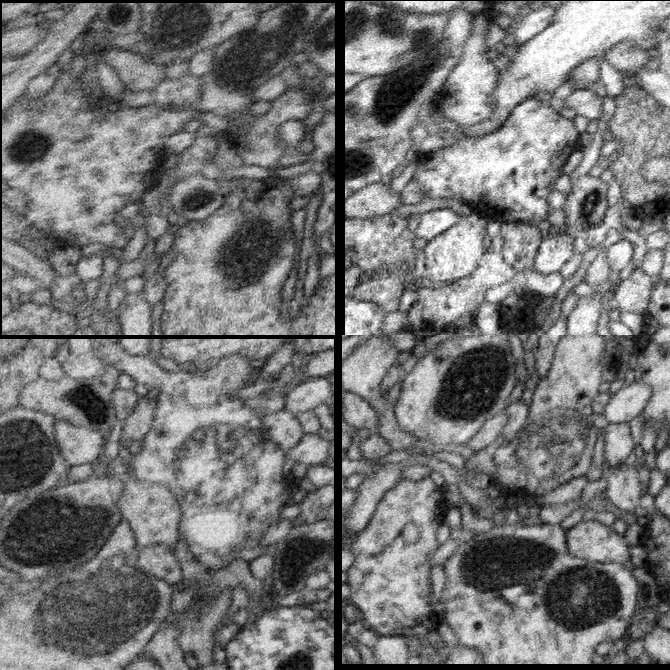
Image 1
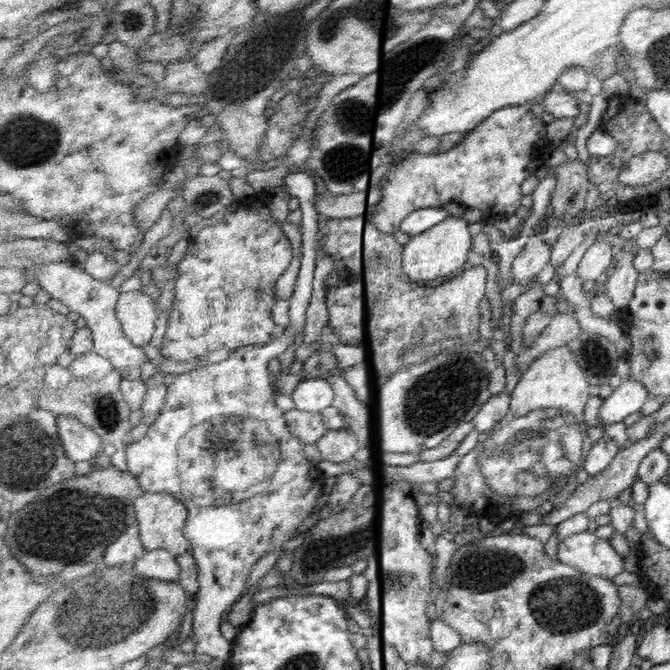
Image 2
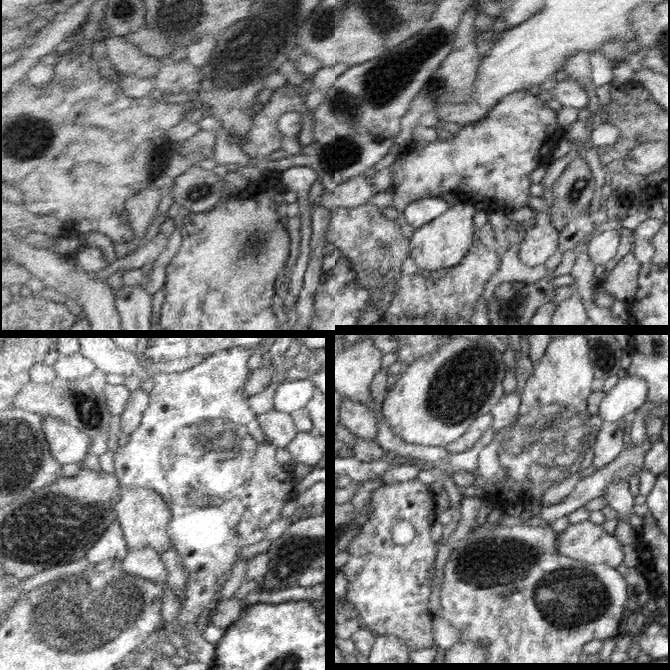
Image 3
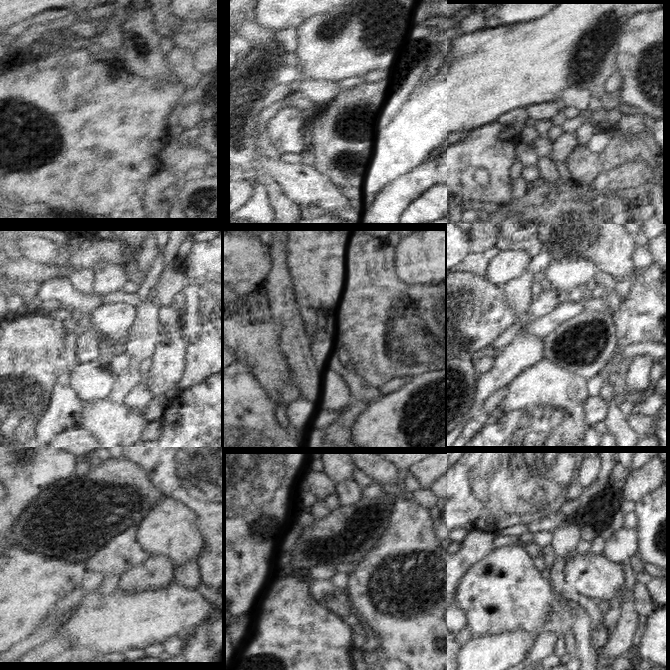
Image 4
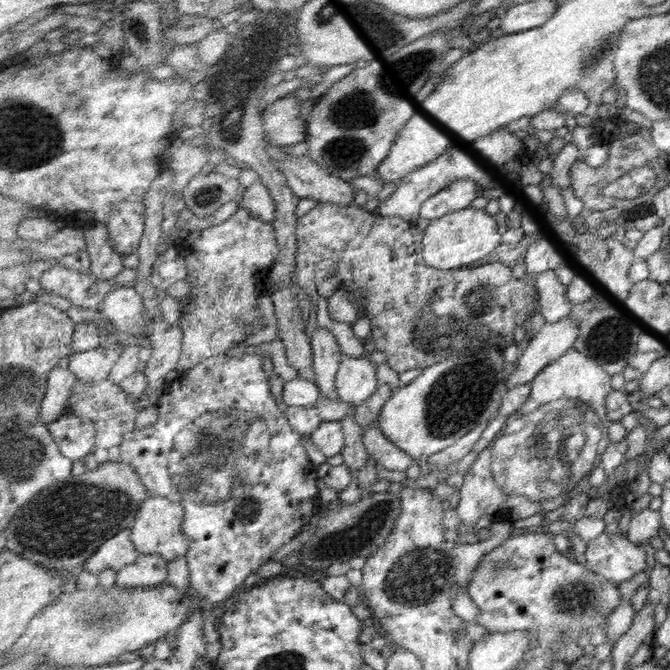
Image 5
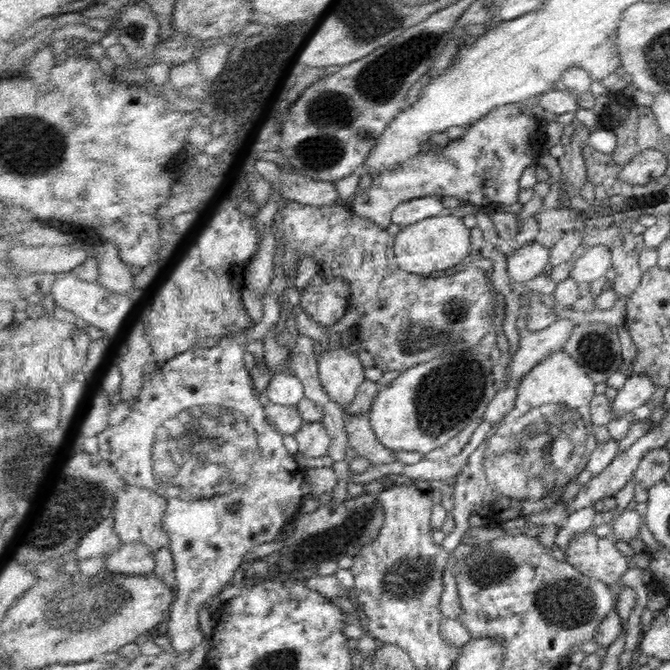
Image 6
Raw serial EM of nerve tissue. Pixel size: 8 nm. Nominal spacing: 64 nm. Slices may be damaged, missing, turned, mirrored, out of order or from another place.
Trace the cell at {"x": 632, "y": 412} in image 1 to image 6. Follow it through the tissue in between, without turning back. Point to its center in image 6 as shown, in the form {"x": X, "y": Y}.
{"x": 637, "y": 391}

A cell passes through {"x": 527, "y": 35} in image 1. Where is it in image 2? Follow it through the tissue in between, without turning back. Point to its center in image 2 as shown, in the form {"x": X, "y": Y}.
{"x": 523, "y": 10}

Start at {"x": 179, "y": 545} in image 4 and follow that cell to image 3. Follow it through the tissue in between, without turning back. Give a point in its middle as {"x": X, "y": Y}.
{"x": 145, "y": 516}

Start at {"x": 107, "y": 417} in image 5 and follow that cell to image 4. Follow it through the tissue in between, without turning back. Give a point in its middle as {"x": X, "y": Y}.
{"x": 119, "y": 428}

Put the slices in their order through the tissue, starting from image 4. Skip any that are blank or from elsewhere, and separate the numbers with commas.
4, 5, 6, 2, 3, 1

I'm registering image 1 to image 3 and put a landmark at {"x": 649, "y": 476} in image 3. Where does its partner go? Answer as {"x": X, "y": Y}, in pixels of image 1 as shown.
{"x": 657, "y": 477}

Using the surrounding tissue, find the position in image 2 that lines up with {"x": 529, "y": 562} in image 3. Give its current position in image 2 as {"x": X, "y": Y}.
{"x": 523, "y": 569}

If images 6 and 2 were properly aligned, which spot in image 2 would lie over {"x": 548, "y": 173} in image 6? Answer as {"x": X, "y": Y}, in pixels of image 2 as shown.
{"x": 547, "y": 177}

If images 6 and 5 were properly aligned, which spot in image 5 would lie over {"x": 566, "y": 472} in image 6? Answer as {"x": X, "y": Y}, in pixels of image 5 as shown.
{"x": 580, "y": 467}

